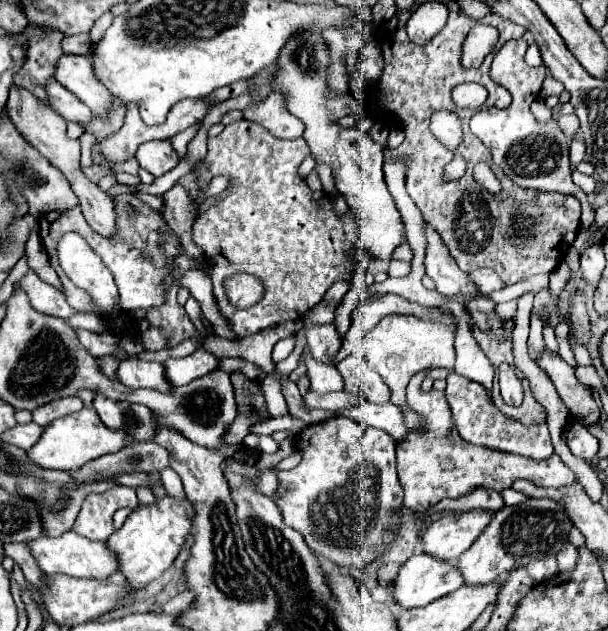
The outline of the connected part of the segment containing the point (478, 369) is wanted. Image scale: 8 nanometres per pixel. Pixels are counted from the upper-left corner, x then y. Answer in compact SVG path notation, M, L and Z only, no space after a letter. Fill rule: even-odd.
M445 302L441 304L441 308L449 310L451 314L455 314L459 318L459 326L457 326L457 338L455 338L455 350L457 350L457 362L455 362L455 372L481 382L487 390L491 390L491 382L493 382L493 366L487 360L487 356L483 354L483 350L479 350L479 344L473 338L473 330L471 330L471 316L465 312L463 304L459 302Z

